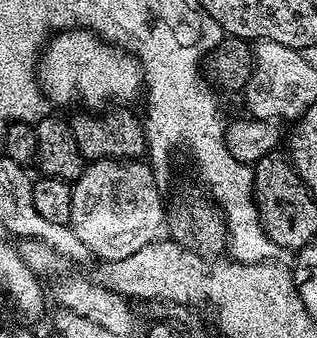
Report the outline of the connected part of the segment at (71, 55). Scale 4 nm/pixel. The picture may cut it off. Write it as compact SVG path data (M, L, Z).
M69 29L54 34L46 42L41 56L38 57L37 81L54 106L81 102L89 106L86 108L101 109L107 103L127 105L136 96L138 98L144 86L144 73L137 58L128 55L123 49L112 46L87 29Z

